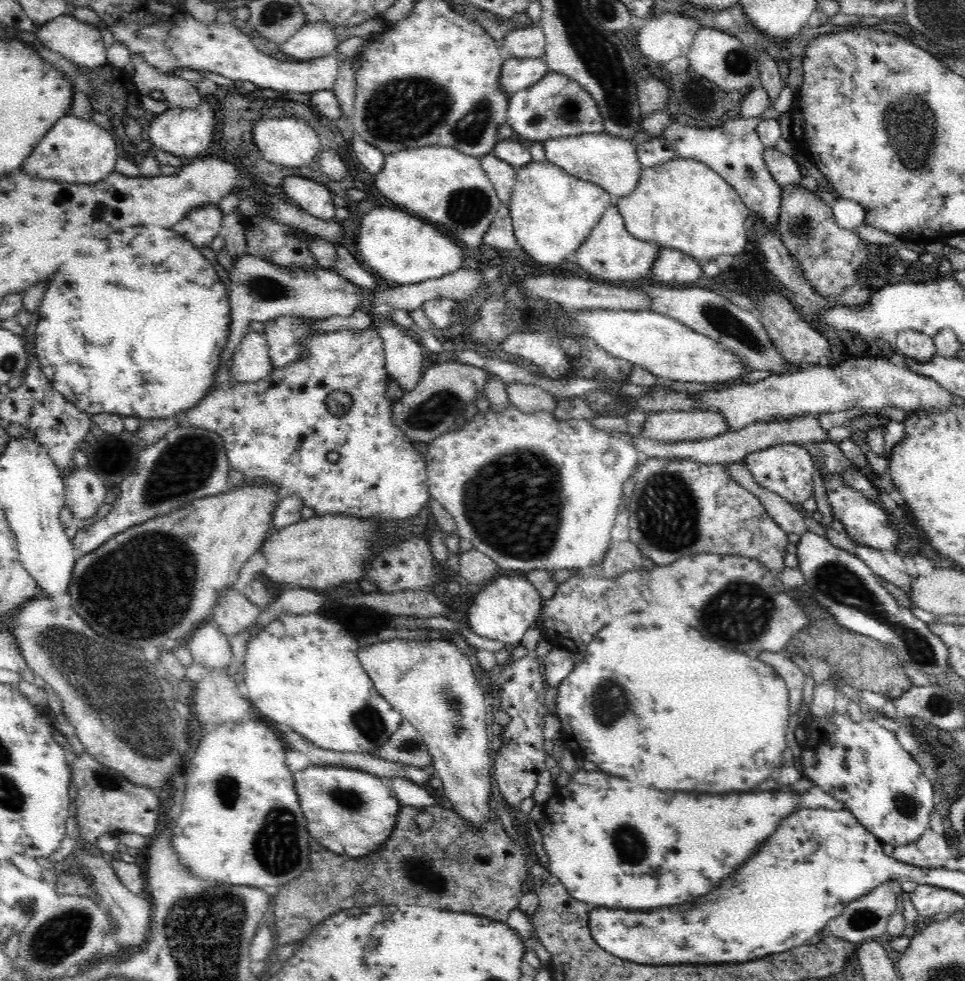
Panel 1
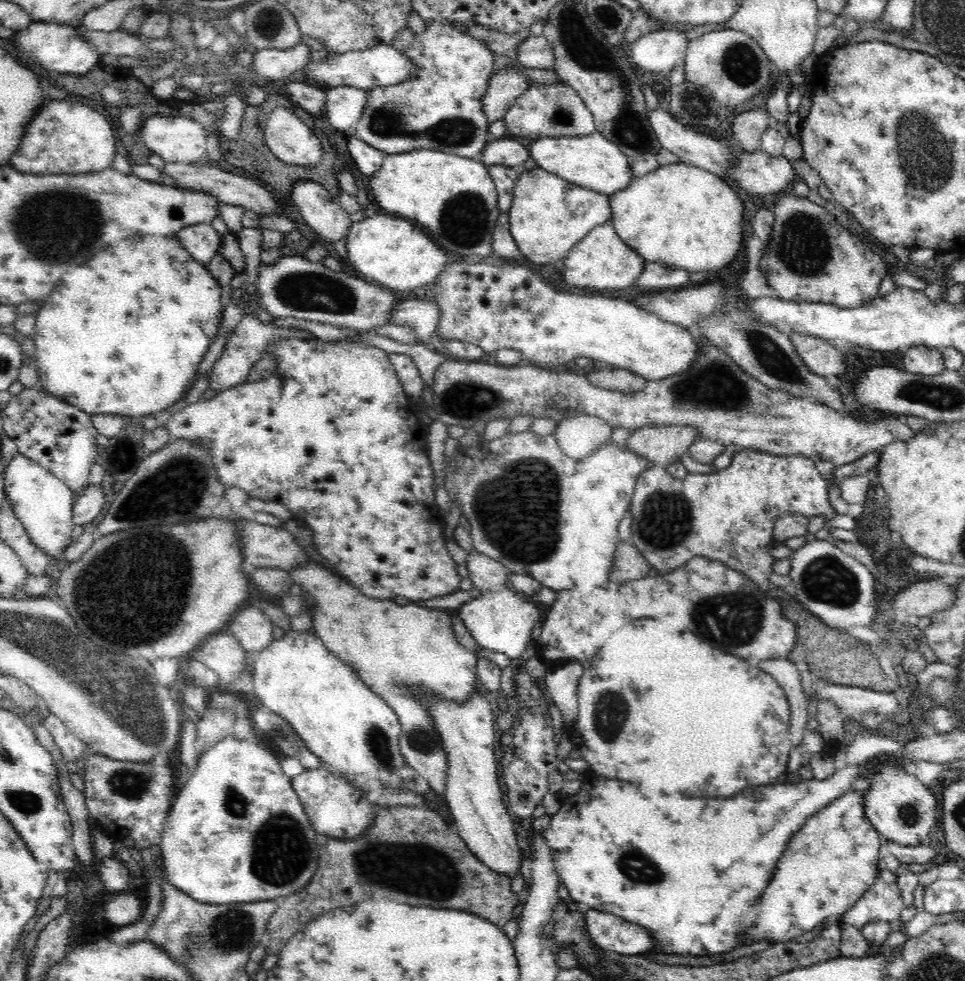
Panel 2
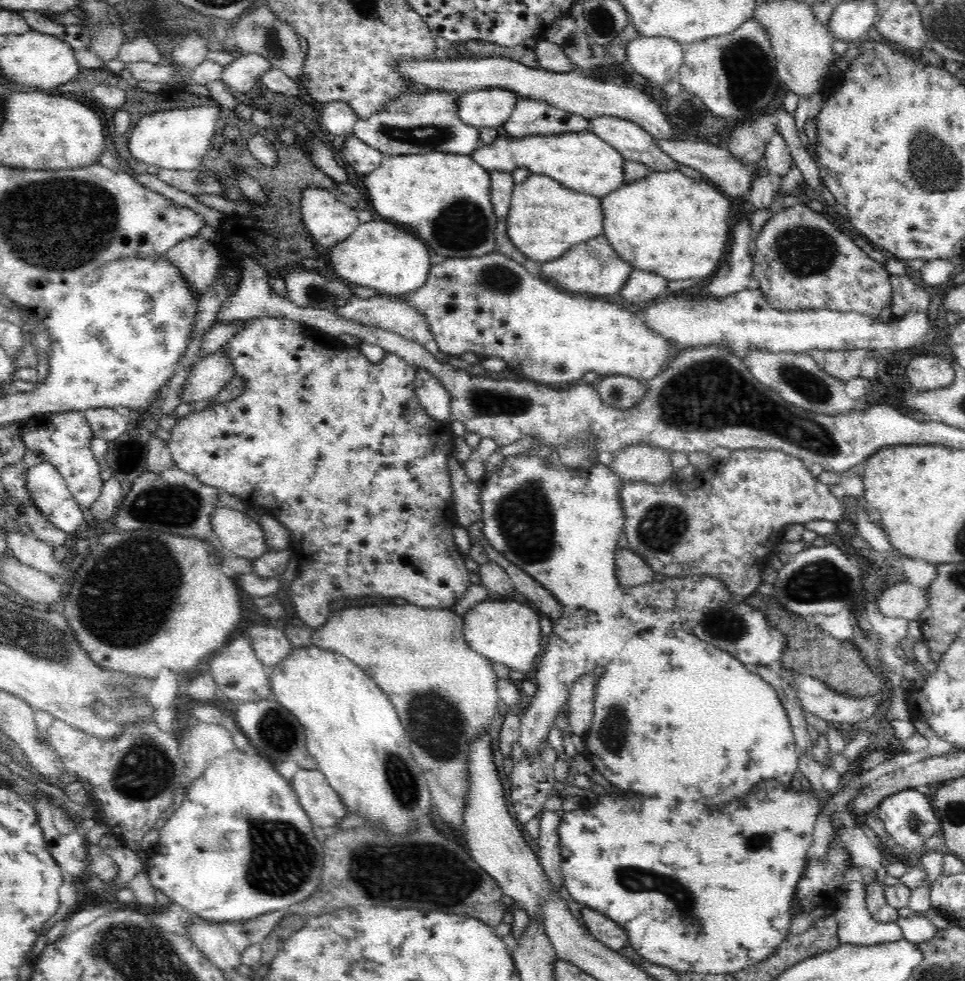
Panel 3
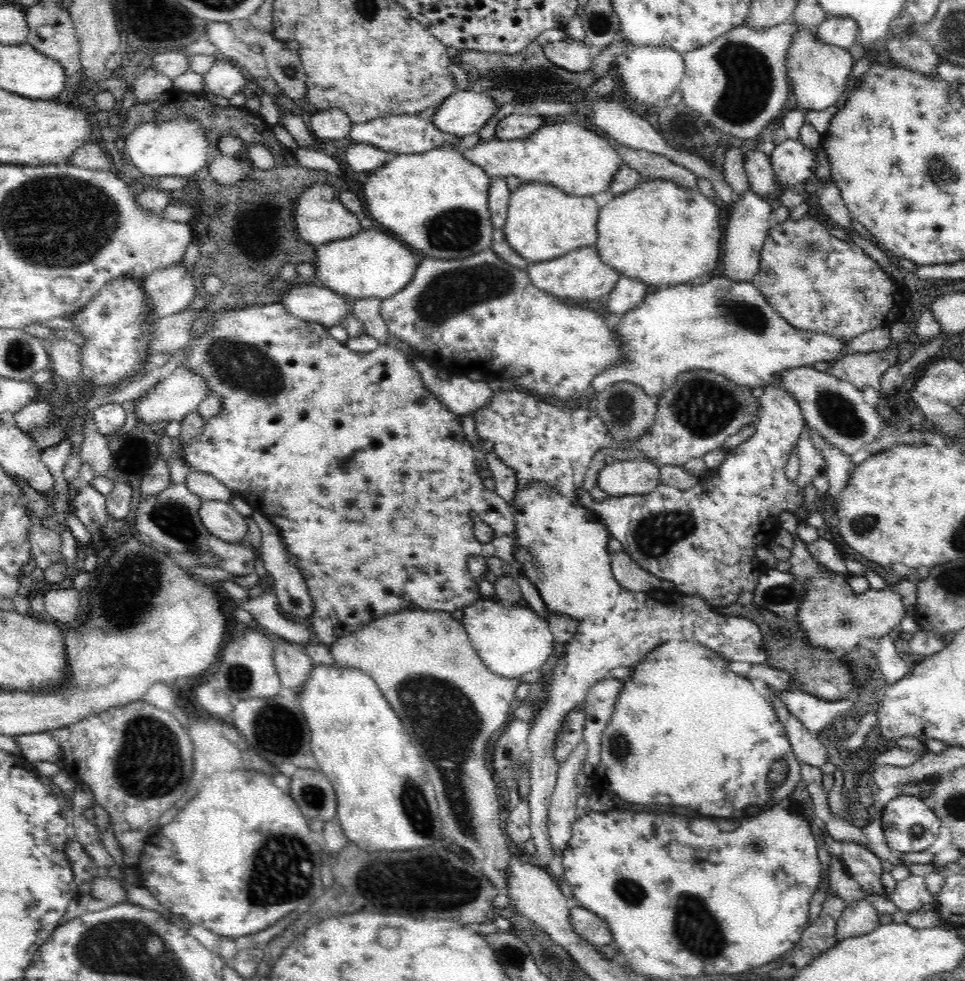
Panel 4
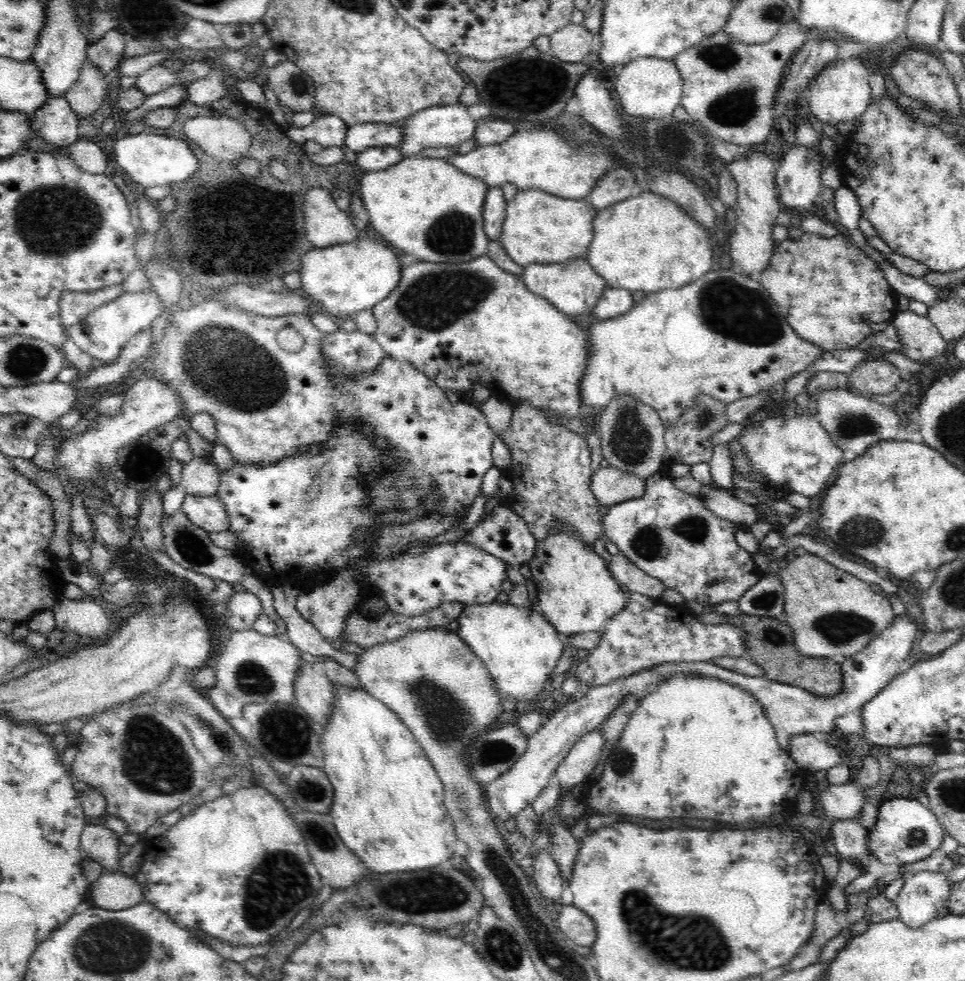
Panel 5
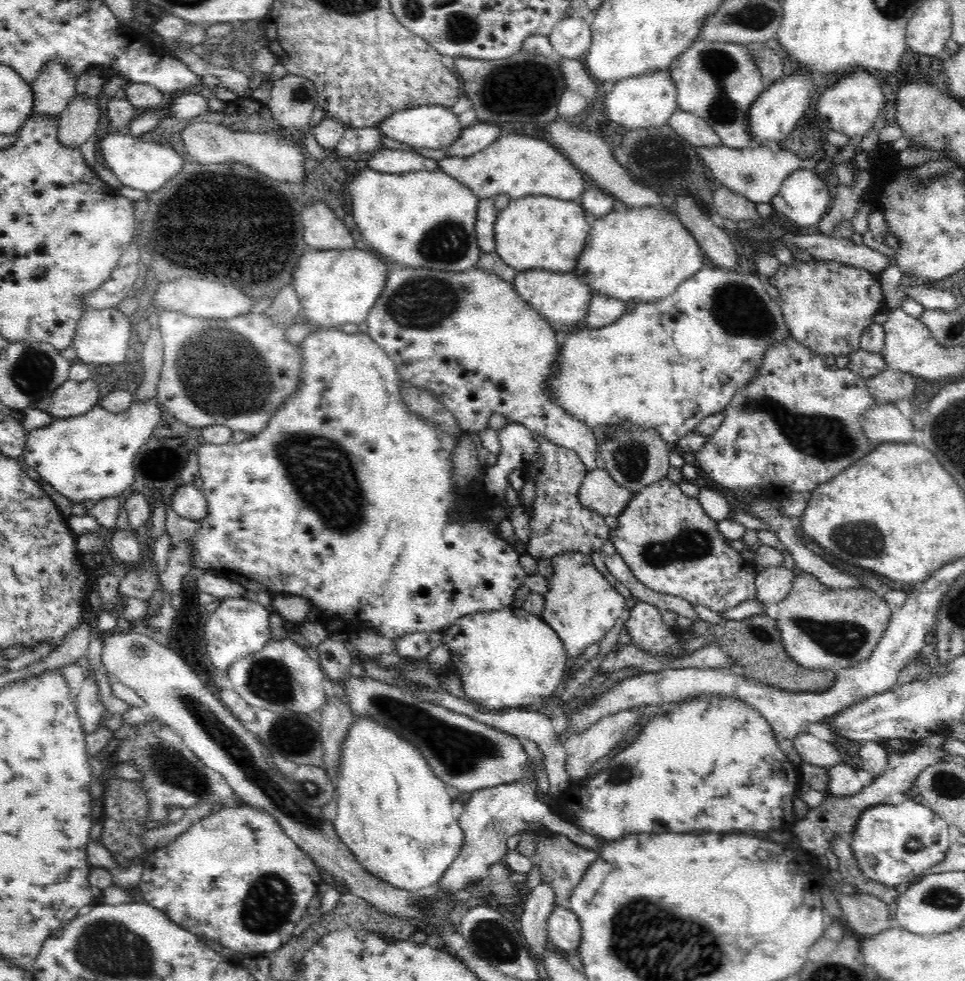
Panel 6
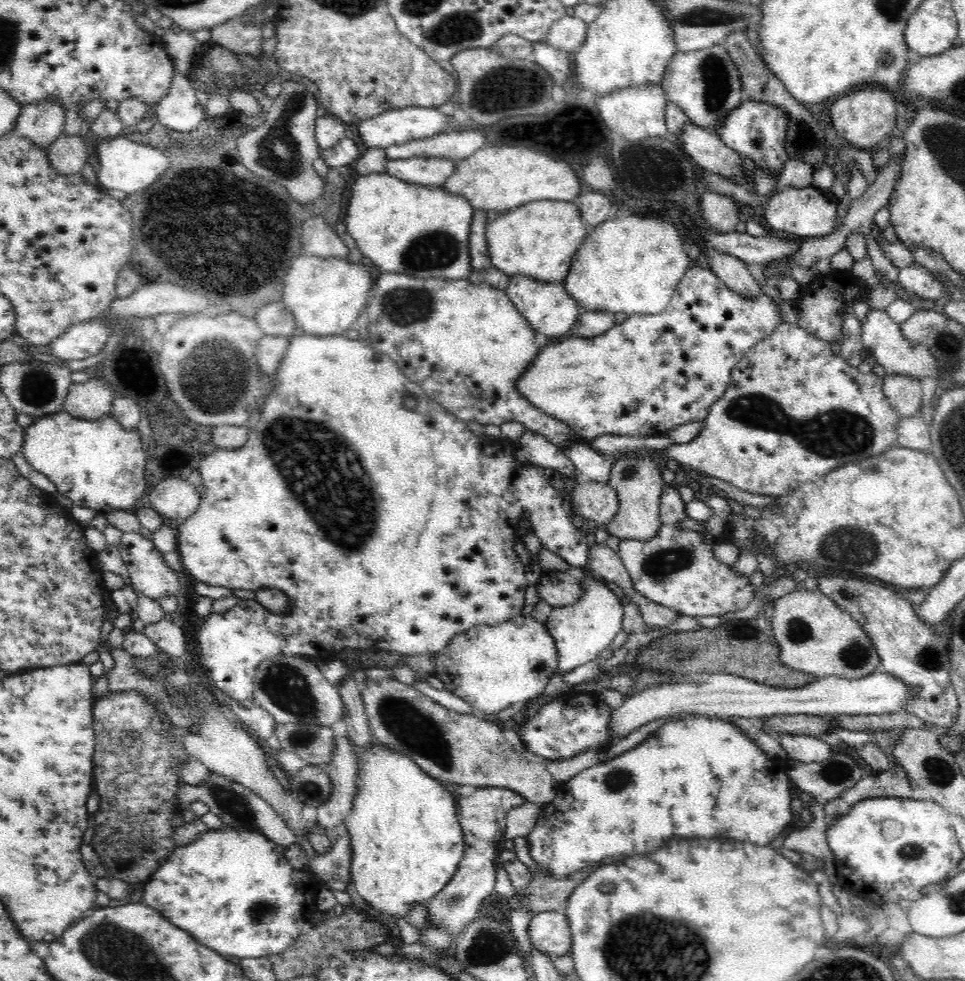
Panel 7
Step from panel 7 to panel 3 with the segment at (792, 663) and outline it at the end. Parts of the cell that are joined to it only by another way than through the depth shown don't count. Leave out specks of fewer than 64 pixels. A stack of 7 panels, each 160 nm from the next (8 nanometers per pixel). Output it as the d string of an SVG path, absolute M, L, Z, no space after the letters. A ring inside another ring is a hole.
M908 581L897 582L886 588L877 599L877 607L884 616L917 620L927 607L928 588L922 589Z

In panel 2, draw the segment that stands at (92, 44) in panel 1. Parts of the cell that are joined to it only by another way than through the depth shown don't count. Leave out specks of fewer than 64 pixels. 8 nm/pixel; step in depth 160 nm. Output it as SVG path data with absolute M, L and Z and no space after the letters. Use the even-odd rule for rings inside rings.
M34 21L28 28L15 31L12 42L18 50L20 58L30 58L30 62L38 64L42 70L61 74L79 75L86 74L91 68L100 64L104 57L94 51L92 47L76 33L77 27L71 24L52 24L50 22Z

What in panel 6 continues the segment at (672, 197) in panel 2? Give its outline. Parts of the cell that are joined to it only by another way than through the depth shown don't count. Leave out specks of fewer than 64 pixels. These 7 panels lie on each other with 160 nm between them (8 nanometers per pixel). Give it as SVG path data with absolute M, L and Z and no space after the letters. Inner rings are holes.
M663 205L645 208L617 208L590 222L591 229L584 250L577 260L575 275L590 285L594 294L616 298L622 302L656 302L670 296L684 279L702 268L703 252L693 234L680 222L675 212Z

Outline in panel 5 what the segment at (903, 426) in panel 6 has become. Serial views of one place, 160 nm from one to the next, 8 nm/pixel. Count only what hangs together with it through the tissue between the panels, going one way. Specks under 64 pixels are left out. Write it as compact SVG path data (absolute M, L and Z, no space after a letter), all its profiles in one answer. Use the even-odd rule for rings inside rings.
M824 389L816 392L818 419L820 425L830 433L838 447L845 451L846 458L863 456L877 442L892 440L898 436L902 426L900 416L886 405L867 398L856 396L848 389Z

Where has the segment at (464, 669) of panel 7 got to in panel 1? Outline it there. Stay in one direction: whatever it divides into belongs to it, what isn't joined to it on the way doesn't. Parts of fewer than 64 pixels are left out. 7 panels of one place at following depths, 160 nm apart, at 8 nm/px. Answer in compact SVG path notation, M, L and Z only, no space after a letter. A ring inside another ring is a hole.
M517 576L495 577L486 583L470 601L467 609L467 624L472 631L490 640L500 640L507 648L520 645L526 631L538 624L543 609L543 597L526 578Z

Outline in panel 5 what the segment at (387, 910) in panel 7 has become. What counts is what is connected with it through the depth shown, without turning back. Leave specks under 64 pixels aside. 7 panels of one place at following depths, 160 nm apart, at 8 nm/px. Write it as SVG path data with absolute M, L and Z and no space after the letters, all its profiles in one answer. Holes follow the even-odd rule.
M334 684L336 691L336 704L332 706L332 716L328 724L324 726L324 734L320 738L320 748L324 753L324 772L332 783L334 788L334 799L330 815L334 819L334 826L337 834L340 835L342 842L347 848L356 855L362 864L371 872L378 874L390 874L390 872L416 872L416 870L428 870L434 866L442 865L449 861L456 853L456 828L453 821L448 817L448 811L445 808L444 785L442 779L437 775L436 769L425 754L423 748L420 748L419 742L412 736L412 731L402 722L398 715L386 706L382 701L370 696L366 690L361 688L348 688Z

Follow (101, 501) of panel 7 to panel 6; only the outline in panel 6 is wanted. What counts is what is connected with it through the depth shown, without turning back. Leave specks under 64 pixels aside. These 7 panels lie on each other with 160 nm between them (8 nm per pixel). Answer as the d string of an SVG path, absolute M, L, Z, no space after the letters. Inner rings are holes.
M132 398L128 409L121 412L110 412L100 404L90 412L68 419L54 419L51 424L36 428L27 433L22 463L37 479L52 485L61 495L78 504L86 500L97 502L104 498L118 498L134 484L134 456L150 438L150 432L160 422L161 405L151 401L134 401Z

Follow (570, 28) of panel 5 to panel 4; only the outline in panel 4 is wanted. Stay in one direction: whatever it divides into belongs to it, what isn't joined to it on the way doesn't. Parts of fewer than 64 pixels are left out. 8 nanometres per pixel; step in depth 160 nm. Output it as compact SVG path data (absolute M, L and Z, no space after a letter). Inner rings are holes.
M574 38L545 44L543 51L552 63L570 72L588 70L595 52L590 45Z

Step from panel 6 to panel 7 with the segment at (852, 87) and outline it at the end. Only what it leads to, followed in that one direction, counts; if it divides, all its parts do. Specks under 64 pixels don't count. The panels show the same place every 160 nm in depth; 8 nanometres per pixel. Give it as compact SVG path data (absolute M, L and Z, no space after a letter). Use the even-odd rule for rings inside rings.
M873 89L864 90L851 90L845 96L833 102L830 106L830 117L834 129L837 134L846 140L847 144L858 148L858 150L866 150L869 152L874 152L876 145L880 144L894 128L896 128L896 118L897 118L897 102L893 95L890 95L887 91Z

